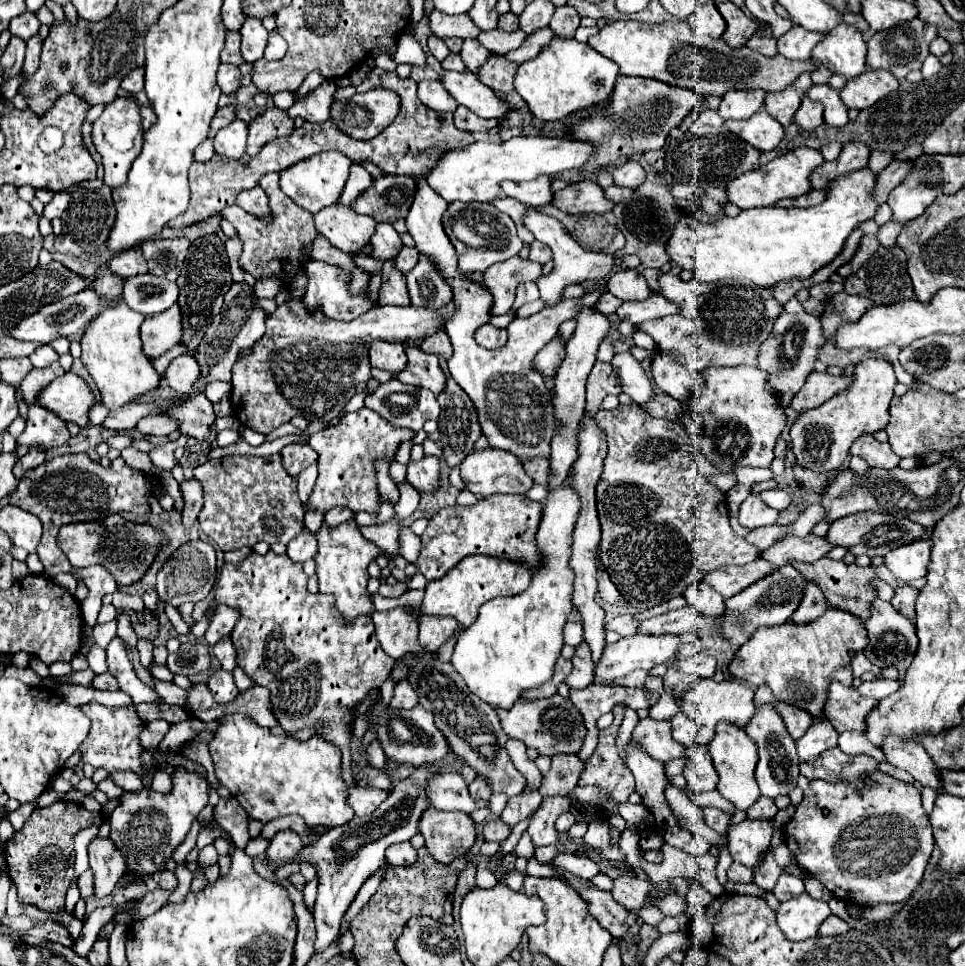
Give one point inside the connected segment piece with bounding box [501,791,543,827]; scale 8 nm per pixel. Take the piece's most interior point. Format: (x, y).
(524, 804)

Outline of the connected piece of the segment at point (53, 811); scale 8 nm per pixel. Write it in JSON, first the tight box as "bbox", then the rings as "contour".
{"bbox":[5,799,103,911],"contour":[[[61,799],[49,807],[35,809],[23,829],[7,843],[5,861],[9,867],[9,877],[19,891],[21,903],[31,903],[41,907],[43,911],[57,911],[65,907],[65,893],[73,879],[73,837],[79,829],[89,825],[101,825],[103,815],[87,811],[83,805],[75,801]]]}

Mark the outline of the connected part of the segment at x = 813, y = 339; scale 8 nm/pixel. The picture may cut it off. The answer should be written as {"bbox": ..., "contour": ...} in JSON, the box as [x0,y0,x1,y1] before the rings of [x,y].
{"bbox":[757,299,823,407],"contour":[[[791,299],[787,305],[783,305],[783,313],[775,319],[775,327],[769,333],[767,341],[759,345],[757,355],[757,367],[761,371],[767,371],[767,383],[779,391],[779,405],[787,407],[793,395],[803,387],[805,377],[813,371],[813,361],[817,359],[817,347],[823,345],[823,331],[821,321],[815,315],[805,313],[801,303],[797,299]]]}

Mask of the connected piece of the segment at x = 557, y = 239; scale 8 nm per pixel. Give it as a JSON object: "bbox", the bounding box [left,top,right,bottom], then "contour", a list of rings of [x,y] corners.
{"bbox":[523,209,615,307],"contour":[[[531,209],[525,219],[523,219],[523,225],[535,235],[537,241],[545,243],[551,247],[553,251],[553,271],[545,277],[541,277],[537,281],[537,287],[539,287],[539,293],[541,293],[541,301],[545,301],[547,307],[555,307],[557,303],[563,301],[563,289],[567,285],[575,285],[575,283],[581,283],[581,281],[597,281],[599,277],[605,279],[613,265],[615,265],[615,257],[613,255],[603,255],[603,253],[591,253],[591,251],[583,251],[579,247],[579,243],[567,233],[567,229],[553,217],[547,217],[535,209]]]}

